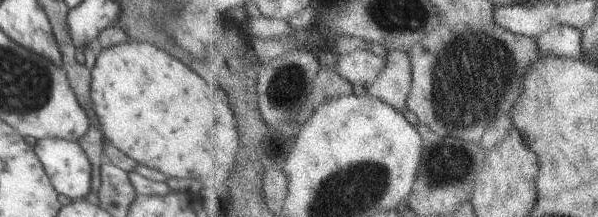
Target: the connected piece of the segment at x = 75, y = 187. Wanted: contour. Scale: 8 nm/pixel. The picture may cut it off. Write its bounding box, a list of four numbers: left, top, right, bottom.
[35,138,91,200]

